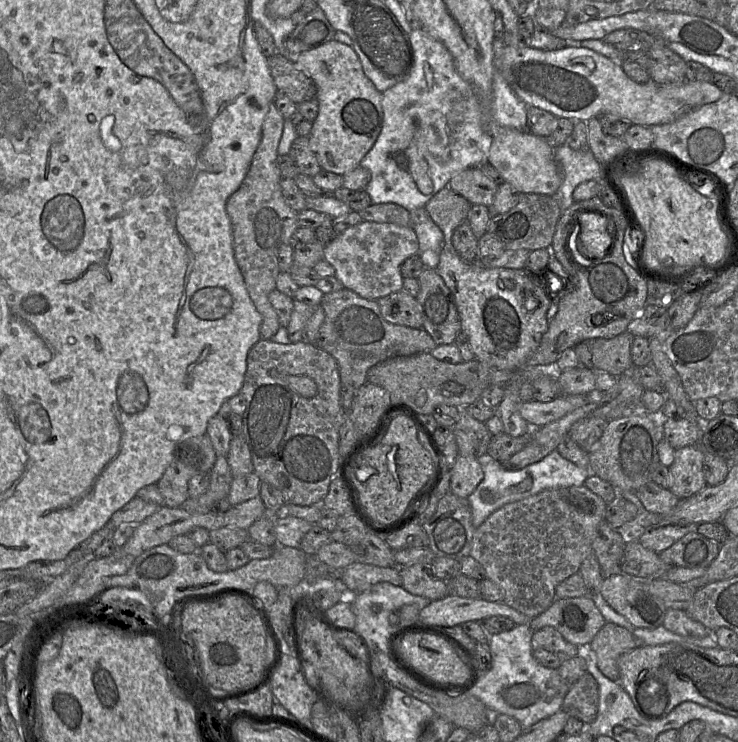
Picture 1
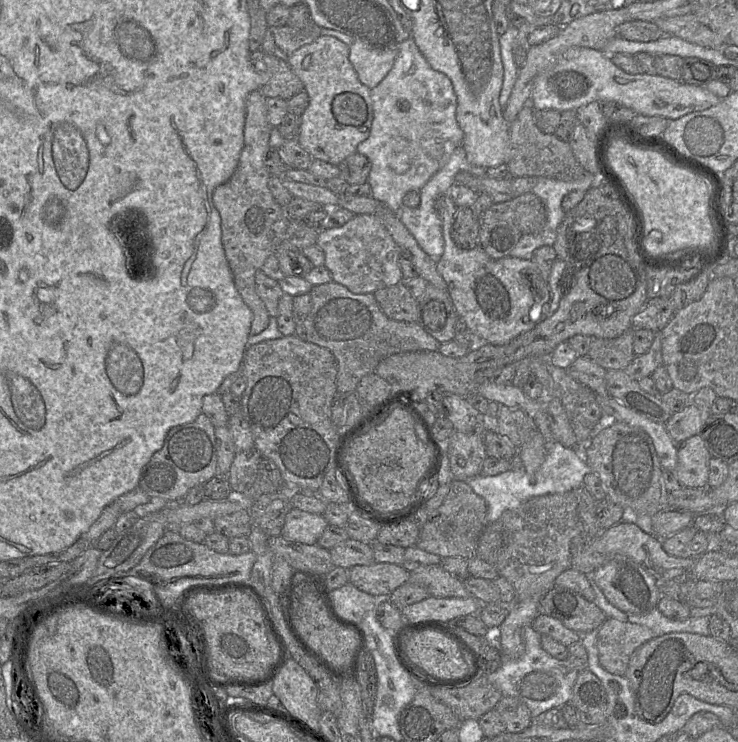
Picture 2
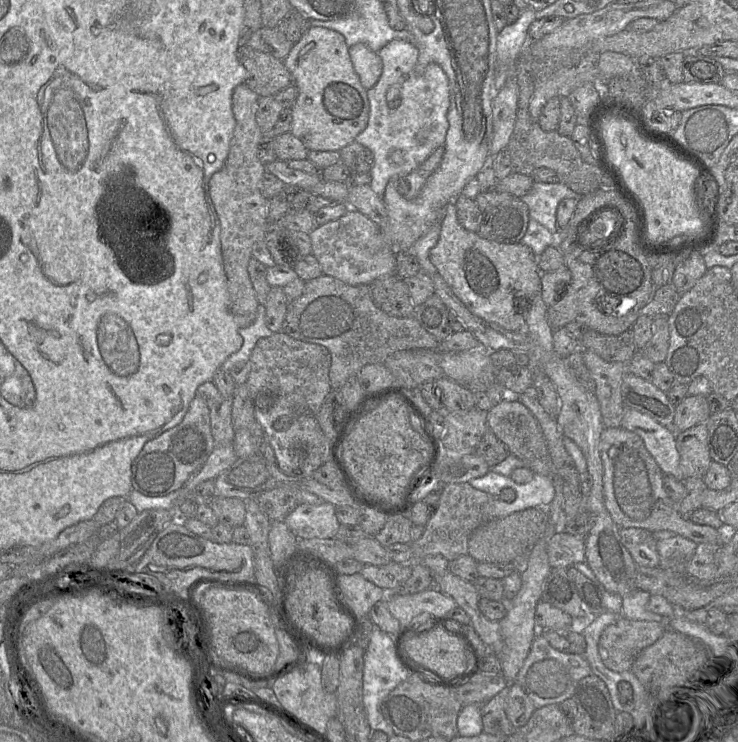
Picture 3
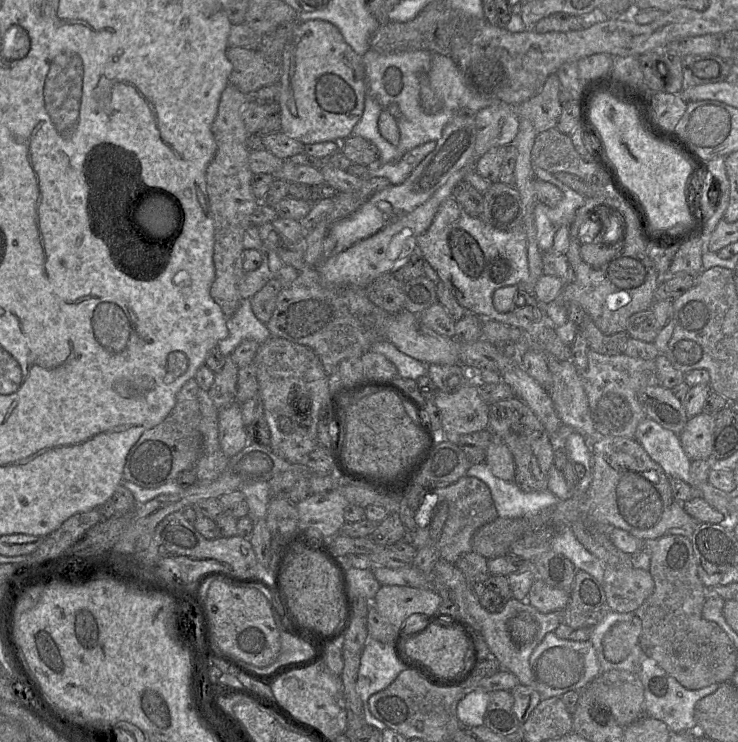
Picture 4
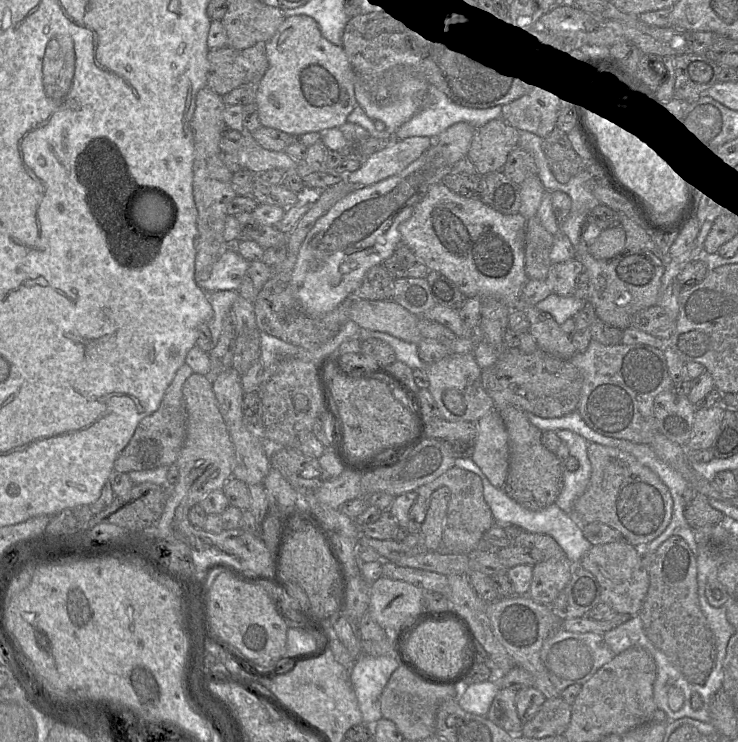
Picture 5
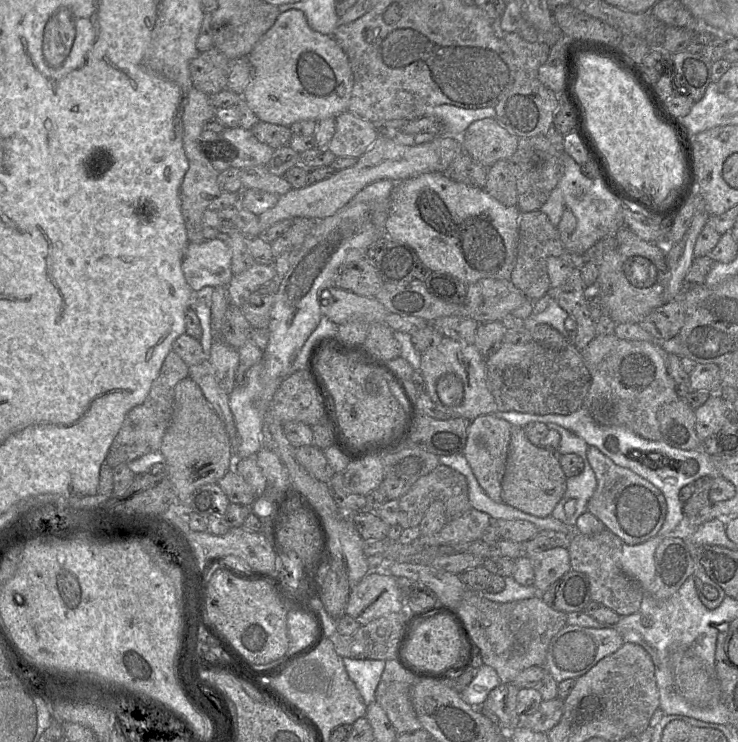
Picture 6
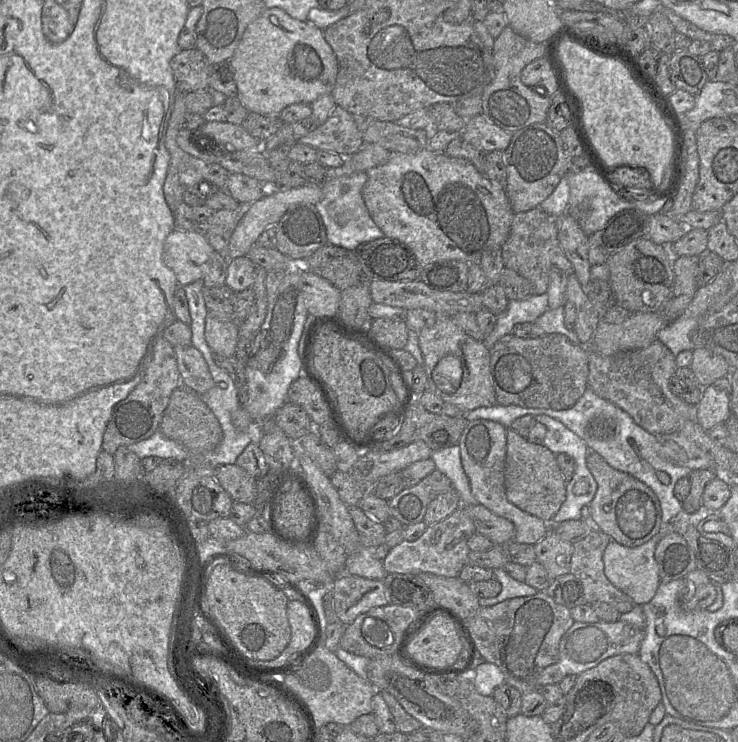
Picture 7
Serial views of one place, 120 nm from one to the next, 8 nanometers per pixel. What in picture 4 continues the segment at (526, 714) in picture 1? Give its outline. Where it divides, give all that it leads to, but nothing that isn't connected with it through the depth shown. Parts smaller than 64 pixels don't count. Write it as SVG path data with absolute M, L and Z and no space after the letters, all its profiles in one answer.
M555 632L545 635L529 661L533 673L533 689L543 698L561 697L569 691L580 691L600 674L596 651L590 640L565 640L557 637Z

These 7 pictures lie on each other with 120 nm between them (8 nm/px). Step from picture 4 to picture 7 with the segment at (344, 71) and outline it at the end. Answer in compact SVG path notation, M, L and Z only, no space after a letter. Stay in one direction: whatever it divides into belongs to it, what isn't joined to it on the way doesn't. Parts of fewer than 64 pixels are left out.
M266 8L247 26L229 63L237 86L236 97L249 112L261 115L280 115L291 104L312 104L320 96L331 94L338 72L336 56L324 38L323 29L297 20L281 8Z

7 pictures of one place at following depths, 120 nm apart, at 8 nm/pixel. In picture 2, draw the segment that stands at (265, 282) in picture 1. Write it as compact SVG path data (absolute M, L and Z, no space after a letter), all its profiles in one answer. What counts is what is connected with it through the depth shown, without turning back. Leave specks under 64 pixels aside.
M257 90L252 91L246 99L244 145L238 166L232 177L226 183L218 186L212 196L214 206L220 214L221 241L233 274L236 289L253 314L250 335L261 333L269 325L269 314L255 289L255 274L261 270L265 260L275 252L273 224L283 215L284 207L274 199L268 187L271 174L265 165L266 153L276 141L275 129L267 120L266 97Z

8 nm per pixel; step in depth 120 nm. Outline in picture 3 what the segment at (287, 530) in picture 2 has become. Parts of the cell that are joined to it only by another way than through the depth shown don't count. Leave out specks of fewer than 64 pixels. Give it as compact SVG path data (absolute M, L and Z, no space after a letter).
M329 502L299 504L284 522L298 539L332 538L341 525L335 514L335 506Z

